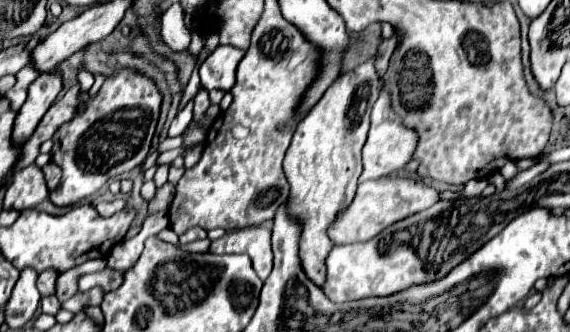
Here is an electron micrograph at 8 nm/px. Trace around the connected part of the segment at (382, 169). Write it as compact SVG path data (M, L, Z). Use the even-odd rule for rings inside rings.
M381 88L379 100L375 102L373 112L371 112L371 134L369 134L367 144L363 148L363 174L361 174L361 182L363 180L373 180L373 178L383 178L383 176L389 176L389 174L405 168L407 162L413 158L417 142L419 142L417 132L411 130L411 128L405 128L401 124L401 118L391 108L389 92L385 88Z

